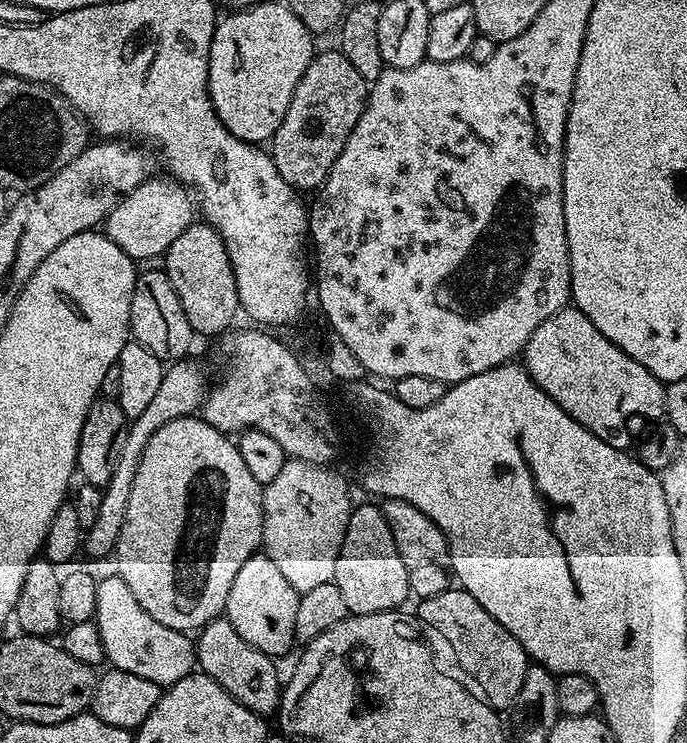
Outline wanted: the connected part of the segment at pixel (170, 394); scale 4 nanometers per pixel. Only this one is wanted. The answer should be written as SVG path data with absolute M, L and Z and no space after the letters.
M192 358L172 362L165 367L162 383L158 385L152 401L147 404L146 411L130 421L126 442L122 442L122 454L118 454L118 462L114 466L114 474L110 474L110 482L102 489L102 507L98 509L98 518L94 518L94 526L90 526L86 530L86 552L88 548L90 555L104 556L107 552L109 555L115 549L118 538L122 534L122 522L126 522L126 506L130 506L130 490L134 490L134 474L138 474L138 462L142 462L142 450L146 450L146 442L150 442L150 438L154 438L154 434L158 430L162 430L162 426L166 426L166 422L174 422L183 416L193 415L203 405L209 388L210 380L204 377L203 370L192 361Z

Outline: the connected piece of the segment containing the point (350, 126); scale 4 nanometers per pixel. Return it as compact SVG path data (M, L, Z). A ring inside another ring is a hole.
M333 50L333 52L324 52L321 56L320 53L313 55L310 66L306 66L306 74L302 74L302 82L298 82L298 86L294 90L294 98L290 98L290 106L286 110L286 118L282 118L282 126L278 126L278 130L274 133L270 141L270 155L274 166L278 166L278 174L282 174L282 178L286 178L286 182L291 188L297 190L313 188L313 190L316 190L323 185L324 179L330 174L330 170L334 166L334 162L338 162L338 154L342 154L342 150L346 146L346 138L350 138L350 134L354 130L358 118L364 113L368 102L369 91L369 81L364 80L362 74L358 74L358 70L354 70L354 66L350 66L350 62L344 57L343 52Z

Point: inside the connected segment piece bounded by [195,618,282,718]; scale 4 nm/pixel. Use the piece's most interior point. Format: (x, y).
(251, 677)

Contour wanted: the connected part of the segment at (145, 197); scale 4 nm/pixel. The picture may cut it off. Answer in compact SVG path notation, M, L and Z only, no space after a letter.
M149 178L128 196L123 196L114 210L110 210L108 219L102 225L104 235L133 262L164 254L170 242L174 242L174 238L182 234L182 230L194 223L194 200L189 189L171 178L163 179Z

